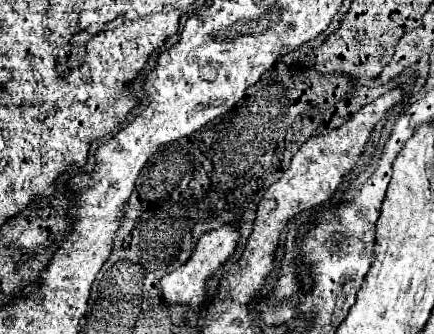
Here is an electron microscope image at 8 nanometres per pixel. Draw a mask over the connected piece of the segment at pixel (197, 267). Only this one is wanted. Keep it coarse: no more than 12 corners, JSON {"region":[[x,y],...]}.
{"region":[[239,229],[199,239],[191,259],[161,281],[167,303],[199,313],[205,281],[233,255]]}

